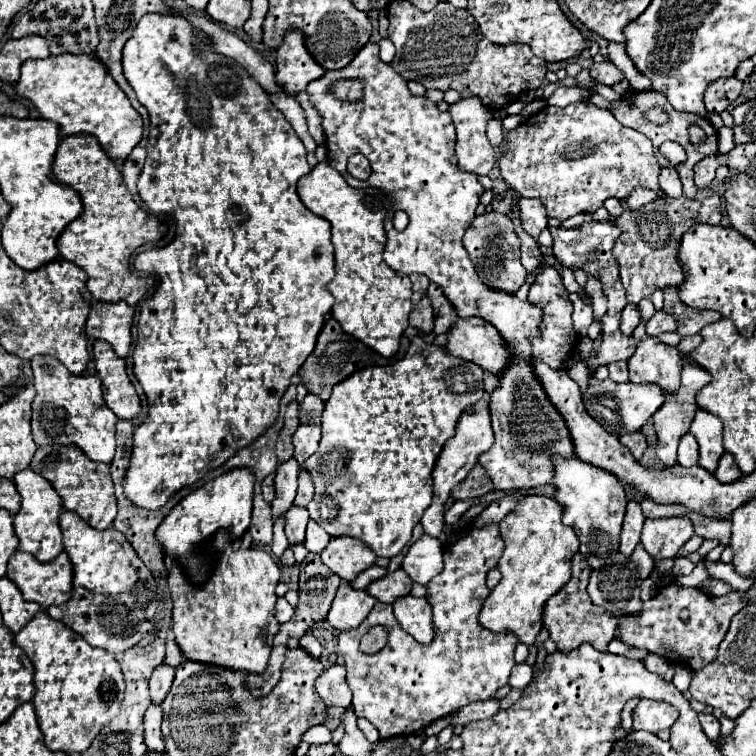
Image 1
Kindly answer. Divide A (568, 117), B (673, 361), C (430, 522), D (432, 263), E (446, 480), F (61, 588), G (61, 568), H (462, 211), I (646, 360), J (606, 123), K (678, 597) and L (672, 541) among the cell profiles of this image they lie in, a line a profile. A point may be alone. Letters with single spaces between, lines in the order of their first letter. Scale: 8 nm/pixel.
A J
B I
C E
D H
F G
K
L

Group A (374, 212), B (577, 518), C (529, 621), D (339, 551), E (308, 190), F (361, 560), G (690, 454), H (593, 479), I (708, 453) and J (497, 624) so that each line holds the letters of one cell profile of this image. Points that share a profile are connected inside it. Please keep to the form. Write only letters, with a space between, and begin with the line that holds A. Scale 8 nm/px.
A E
B H
C J
D F
G
I

